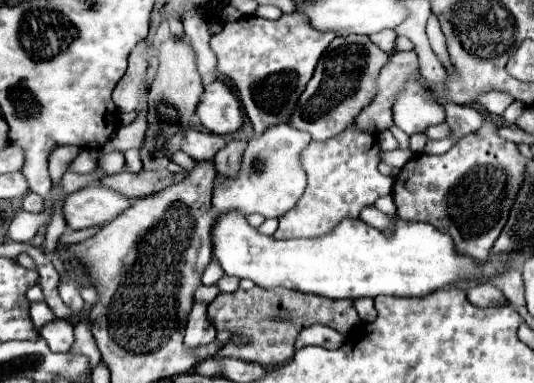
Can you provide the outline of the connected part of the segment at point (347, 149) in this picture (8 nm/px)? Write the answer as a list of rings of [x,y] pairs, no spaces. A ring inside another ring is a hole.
[[[350,124],[338,136],[326,142],[314,142],[302,152],[302,164],[308,174],[308,188],[300,202],[280,216],[274,238],[312,238],[330,232],[342,218],[358,218],[364,206],[376,202],[376,198],[390,194],[394,178],[378,172],[380,146],[372,132],[360,130]]]

